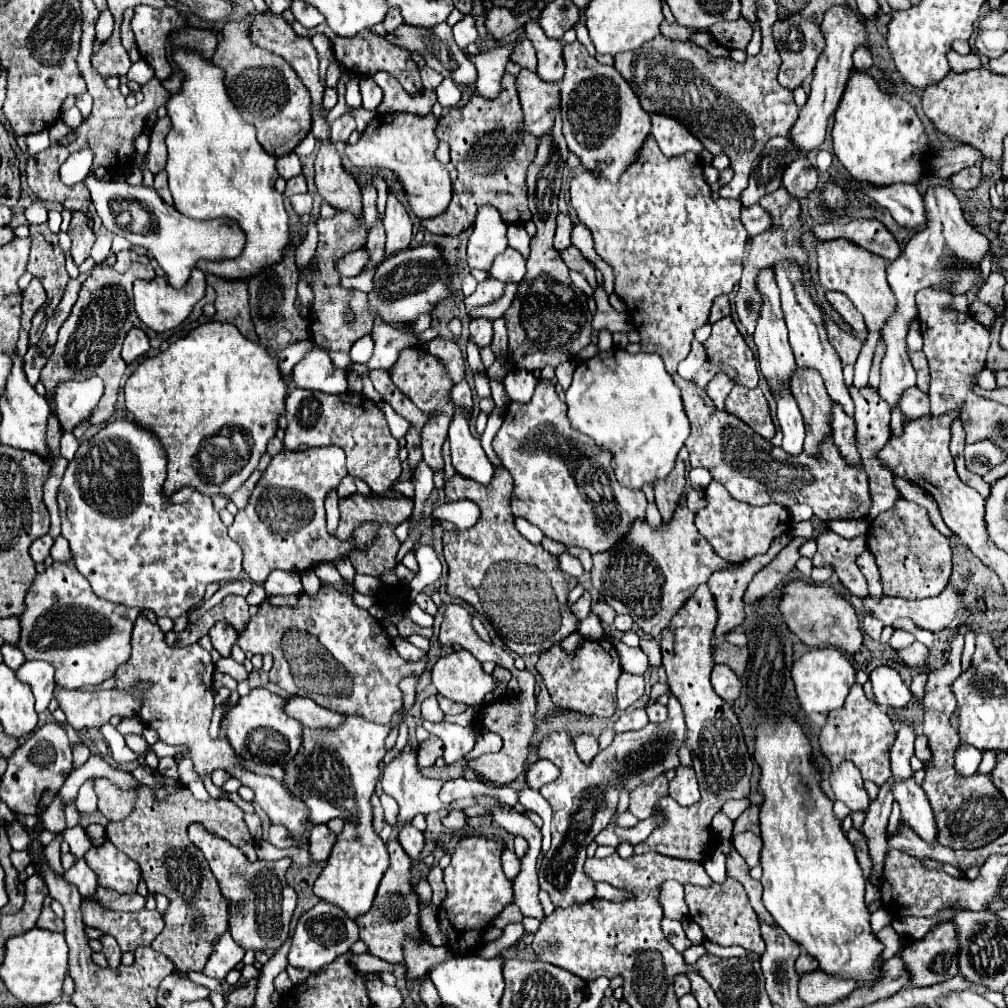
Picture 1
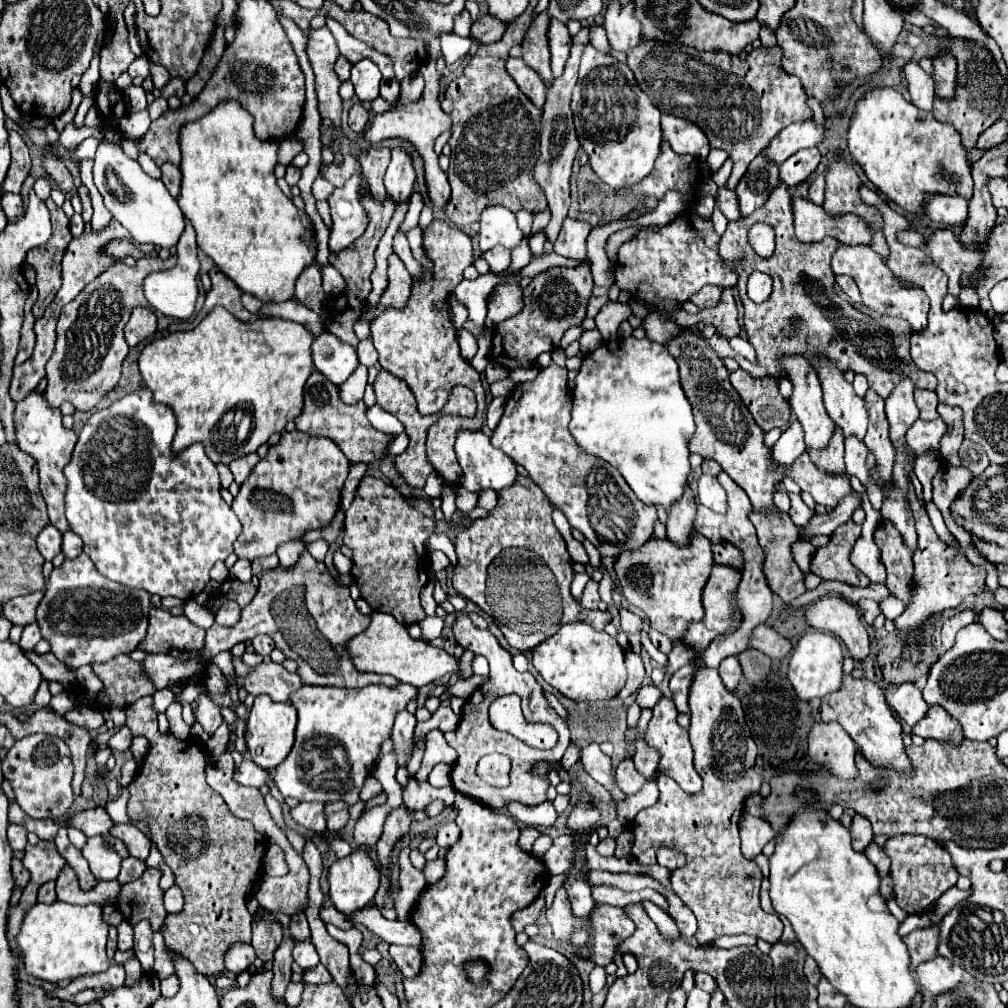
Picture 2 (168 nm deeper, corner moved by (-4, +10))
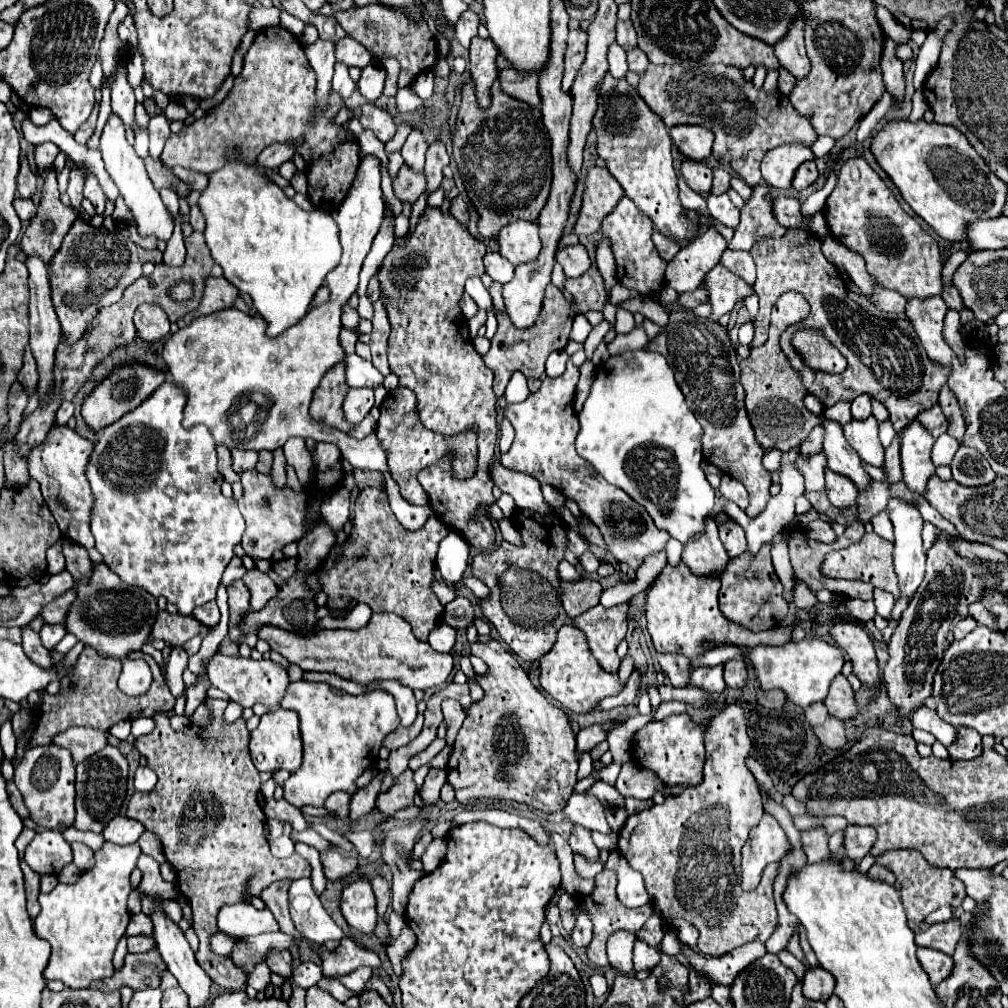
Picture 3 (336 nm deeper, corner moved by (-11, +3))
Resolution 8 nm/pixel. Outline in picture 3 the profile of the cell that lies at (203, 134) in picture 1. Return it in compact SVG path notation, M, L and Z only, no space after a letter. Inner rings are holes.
M229 161L223 169L211 173L211 181L209 181L207 189L205 189L205 191L201 193L201 197L199 197L199 207L201 207L201 211L205 213L205 219L207 219L205 241L207 241L207 247L211 249L211 257L215 259L215 263L219 263L219 265L223 267L223 275L225 275L225 279L227 279L229 283L233 283L241 293L249 293L249 295L251 295L255 309L257 309L257 311L263 315L263 319L267 321L267 331L265 331L265 333L267 333L269 337L275 337L275 335L279 335L281 331L285 331L287 327L295 325L295 323L309 311L309 305L311 305L311 301L313 301L317 289L323 285L325 275L327 275L331 269L335 269L335 267L339 265L339 259L341 259L341 243L339 243L339 227L335 225L335 221L333 221L333 217L331 217L329 213L323 213L323 211L319 211L319 209L315 209L313 213L307 213L307 211L299 209L299 207L283 193L283 189L279 189L273 181L269 181L265 175L261 175L261 173L257 173L257 171L261 171L259 165L241 165L241 163L237 163L237 161Z

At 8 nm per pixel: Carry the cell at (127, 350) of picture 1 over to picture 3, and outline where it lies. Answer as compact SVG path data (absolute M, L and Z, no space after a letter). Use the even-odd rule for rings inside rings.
M143 303L135 311L135 327L143 341L157 341L169 333L169 319L159 305Z

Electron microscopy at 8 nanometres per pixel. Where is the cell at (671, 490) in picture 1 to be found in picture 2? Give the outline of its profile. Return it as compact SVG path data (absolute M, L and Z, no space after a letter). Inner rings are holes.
M686 488L682 498L676 500L668 512L666 528L668 528L668 538L672 542L676 542L676 544L688 542L688 530L694 530L694 526L692 526L694 514L696 514L694 492L690 488Z

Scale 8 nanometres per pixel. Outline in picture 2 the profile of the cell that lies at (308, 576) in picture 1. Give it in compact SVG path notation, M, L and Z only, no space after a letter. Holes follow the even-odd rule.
M318 540L318 542L312 542L312 544L306 544L306 550L312 554L314 560L324 562L324 556L328 552L328 544L324 540Z

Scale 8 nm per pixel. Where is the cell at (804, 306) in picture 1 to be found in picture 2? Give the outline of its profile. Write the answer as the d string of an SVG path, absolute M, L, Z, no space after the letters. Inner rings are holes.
M812 350L810 362L818 374L828 416L844 430L846 436L856 434L862 440L868 428L868 412L864 400L854 392L852 384L846 382L844 372L836 366L836 362L816 350Z

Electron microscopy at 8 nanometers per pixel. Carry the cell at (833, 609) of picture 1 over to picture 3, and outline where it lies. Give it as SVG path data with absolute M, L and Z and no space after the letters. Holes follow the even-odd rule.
M841 621L833 625L831 637L849 655L857 679L869 689L877 689L877 685L881 683L881 673L879 673L875 647L871 643L869 633L857 623Z

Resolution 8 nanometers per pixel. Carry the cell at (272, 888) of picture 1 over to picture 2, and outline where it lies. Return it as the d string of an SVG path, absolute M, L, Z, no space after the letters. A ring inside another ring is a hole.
M264 914L260 920L252 922L252 946L262 962L272 960L282 938L284 938L284 926L270 914Z

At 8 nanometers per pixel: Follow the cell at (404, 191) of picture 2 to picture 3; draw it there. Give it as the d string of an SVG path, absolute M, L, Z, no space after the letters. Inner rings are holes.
M413 129L401 149L403 159L407 165L411 165L413 169L423 169L425 165L425 151L427 151L427 139L421 133L421 129Z

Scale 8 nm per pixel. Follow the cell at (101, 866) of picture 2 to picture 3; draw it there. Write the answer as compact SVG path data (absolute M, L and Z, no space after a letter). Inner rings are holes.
M103 843L103 847L95 853L95 865L89 871L83 871L77 883L65 885L57 883L51 893L41 893L41 913L35 919L35 933L51 943L51 959L45 967L45 979L59 979L69 989L85 989L93 983L107 979L115 973L113 969L113 953L123 937L127 923L129 923L129 909L127 909L127 895L131 893L129 875L137 865L137 859L141 855L141 849L137 843L131 845L115 845L115 843Z

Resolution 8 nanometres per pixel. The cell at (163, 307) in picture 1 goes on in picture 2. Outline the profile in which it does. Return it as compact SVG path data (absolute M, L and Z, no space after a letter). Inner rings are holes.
M186 224L184 234L180 236L180 242L176 246L176 256L178 262L174 268L164 270L164 272L152 272L144 278L144 296L148 300L148 304L162 312L164 316L170 318L178 318L178 320L186 320L192 316L194 306L196 306L196 298L198 298L198 270L200 270L200 262L198 262L198 248L196 248L196 234L192 230L192 224Z

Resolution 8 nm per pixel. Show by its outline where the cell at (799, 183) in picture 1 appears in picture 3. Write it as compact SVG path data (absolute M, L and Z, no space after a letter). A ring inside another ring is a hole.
M805 161L805 163L799 165L799 169L797 169L797 173L795 173L793 187L795 187L797 191L803 191L805 187L813 185L813 183L817 181L817 177L819 177L819 171L817 171L815 161Z

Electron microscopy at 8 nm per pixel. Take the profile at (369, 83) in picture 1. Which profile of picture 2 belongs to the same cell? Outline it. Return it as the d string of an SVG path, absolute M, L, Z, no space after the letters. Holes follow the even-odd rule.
M364 58L364 60L360 60L358 64L352 66L350 82L354 84L354 90L356 90L356 96L358 96L360 102L368 104L374 98L378 98L380 80L382 80L382 74L372 60Z

